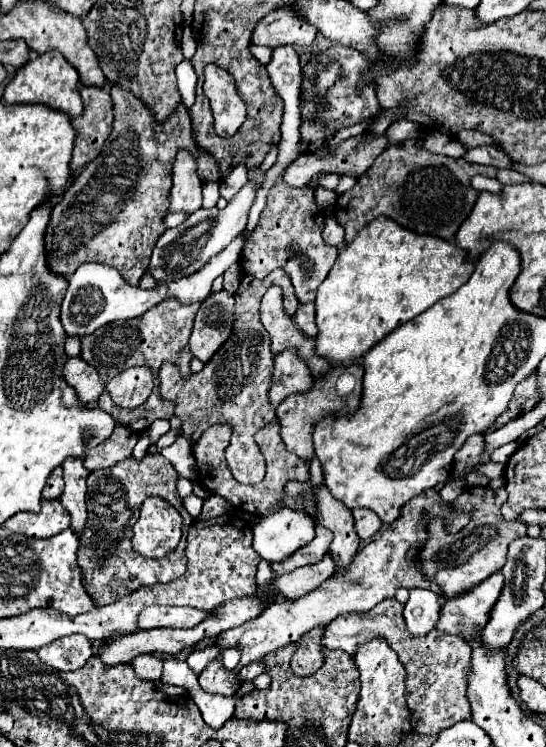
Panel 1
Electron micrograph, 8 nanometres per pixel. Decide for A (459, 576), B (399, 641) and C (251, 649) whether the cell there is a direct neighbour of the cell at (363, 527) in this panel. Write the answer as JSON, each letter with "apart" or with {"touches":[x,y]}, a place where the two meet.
{"A":"apart","B":"apart","C":{"touches":[376,534]}}

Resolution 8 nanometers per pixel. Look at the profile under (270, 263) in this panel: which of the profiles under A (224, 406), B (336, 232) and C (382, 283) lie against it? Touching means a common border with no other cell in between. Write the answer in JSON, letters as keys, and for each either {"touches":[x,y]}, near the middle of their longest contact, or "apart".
{"A":{"touches":[287,276]},"B":{"touches":[322,236]},"C":{"touches":[327,275]}}

